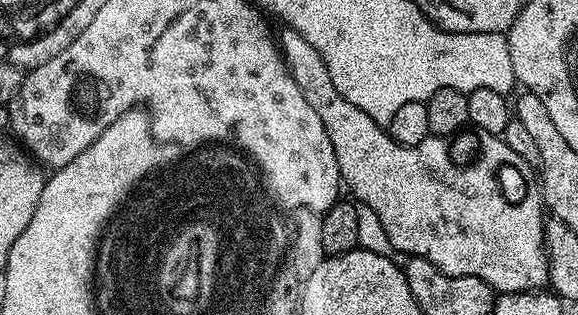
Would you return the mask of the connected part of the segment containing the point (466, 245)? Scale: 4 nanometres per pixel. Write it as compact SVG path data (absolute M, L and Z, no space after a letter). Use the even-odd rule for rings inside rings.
M289 29L283 31L283 35L280 35L280 46L282 49L282 53L286 56L286 63L288 66L290 66L290 72L292 73L292 77L296 81L296 85L300 85L300 89L304 93L304 97L308 97L310 99L312 109L316 109L316 113L320 117L320 122L324 124L324 133L328 133L328 141L332 141L332 153L336 153L336 161L338 162L338 168L340 169L340 173L342 174L343 184L345 184L347 188L350 186L351 193L355 195L355 197L353 196L353 198L357 200L357 202L361 204L361 206L367 207L368 209L372 209L376 213L376 217L380 217L380 225L384 225L384 233L388 233L388 241L392 241L392 245L394 246L395 252L402 254L403 251L403 256L406 257L412 255L415 255L416 257L424 257L428 261L432 261L432 265L436 265L436 269L440 269L441 271L443 271L445 275L463 275L464 277L480 277L481 279L483 279L483 281L485 281L485 283L487 283L487 285L489 285L489 287L493 287L495 292L498 293L504 291L537 291L547 286L550 274L548 273L548 261L546 260L546 240L542 238L542 229L544 226L544 204L542 202L542 184L540 182L539 172L535 170L535 168L530 167L528 165L528 161L524 161L524 157L516 157L516 153L512 153L512 149L508 149L508 145L506 144L506 142L504 142L497 135L481 136L480 141L482 141L482 152L479 153L478 160L476 160L475 163L471 165L471 167L457 167L457 165L454 164L454 159L452 156L450 156L450 147L448 144L446 144L449 142L447 142L447 140L442 137L431 137L425 139L424 141L420 141L420 145L412 145L411 147L409 147L408 145L400 145L393 139L393 137L391 137L389 130L387 130L387 128L383 126L383 124L377 123L376 120L374 120L373 115L364 113L356 105L352 105L352 101L344 101L344 97L340 97L340 92L337 91L335 83L332 82L332 77L328 77L326 75L326 66L324 65L324 61L320 57L320 53L316 53L316 49L312 49L312 45L308 45L308 41L304 41L304 37L301 33ZM509 167L514 167L514 173L519 183L522 184L520 193L516 194L514 199L509 199L509 197L506 196L506 191L504 188L502 188L501 181L498 180L498 174L500 174L501 171L508 170Z

